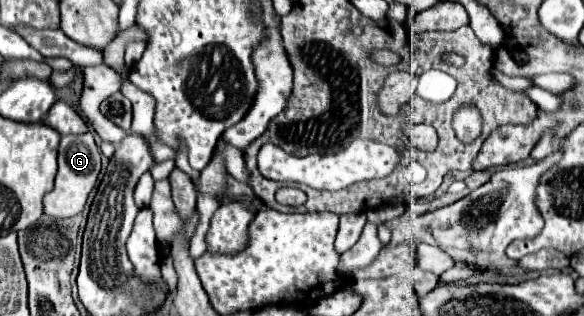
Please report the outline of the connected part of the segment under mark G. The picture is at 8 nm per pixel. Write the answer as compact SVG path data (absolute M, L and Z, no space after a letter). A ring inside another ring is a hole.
M92 133L84 135L66 135L58 147L58 173L54 189L44 197L44 213L58 219L68 219L82 213L90 191L96 187L102 165L100 165L100 149L94 143Z

